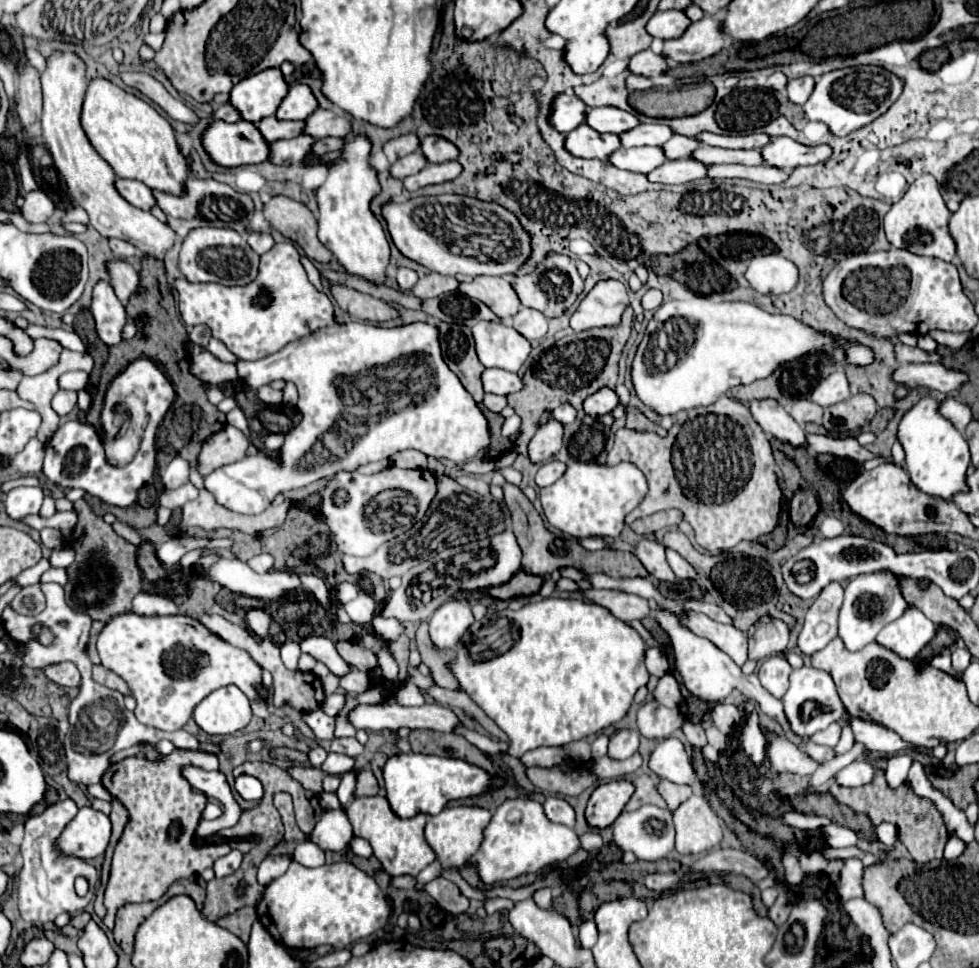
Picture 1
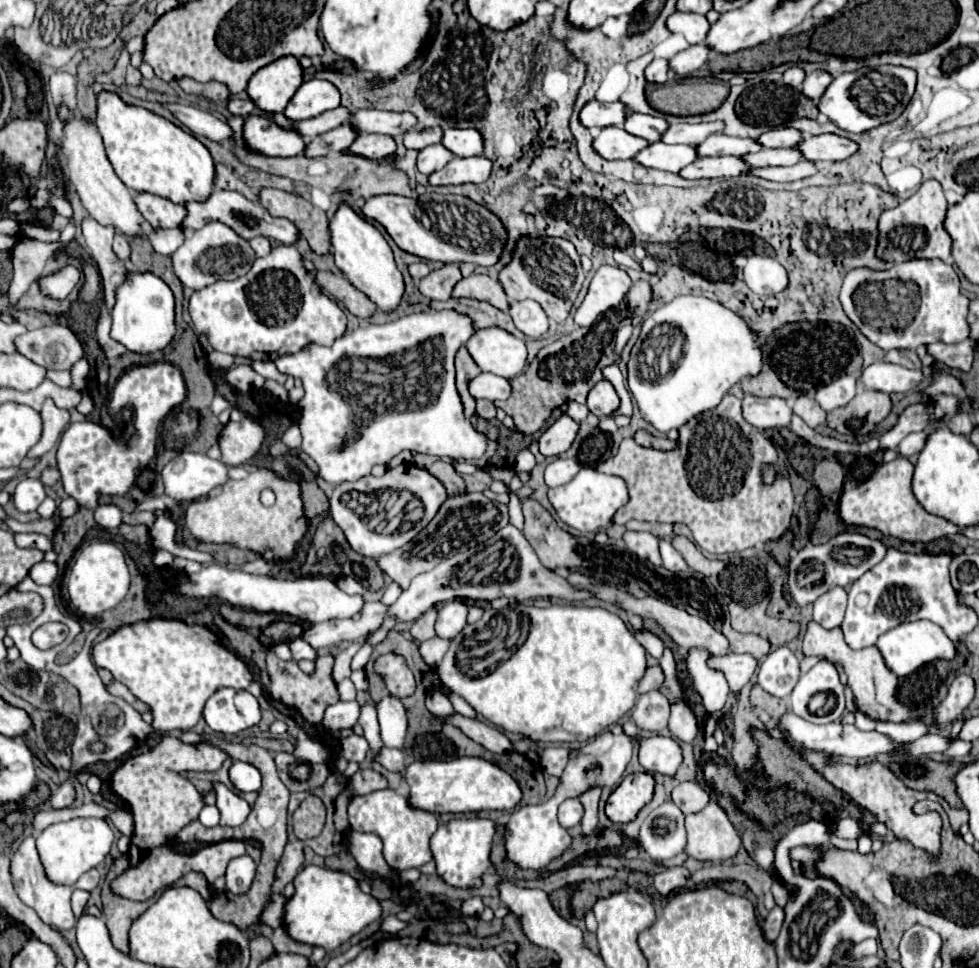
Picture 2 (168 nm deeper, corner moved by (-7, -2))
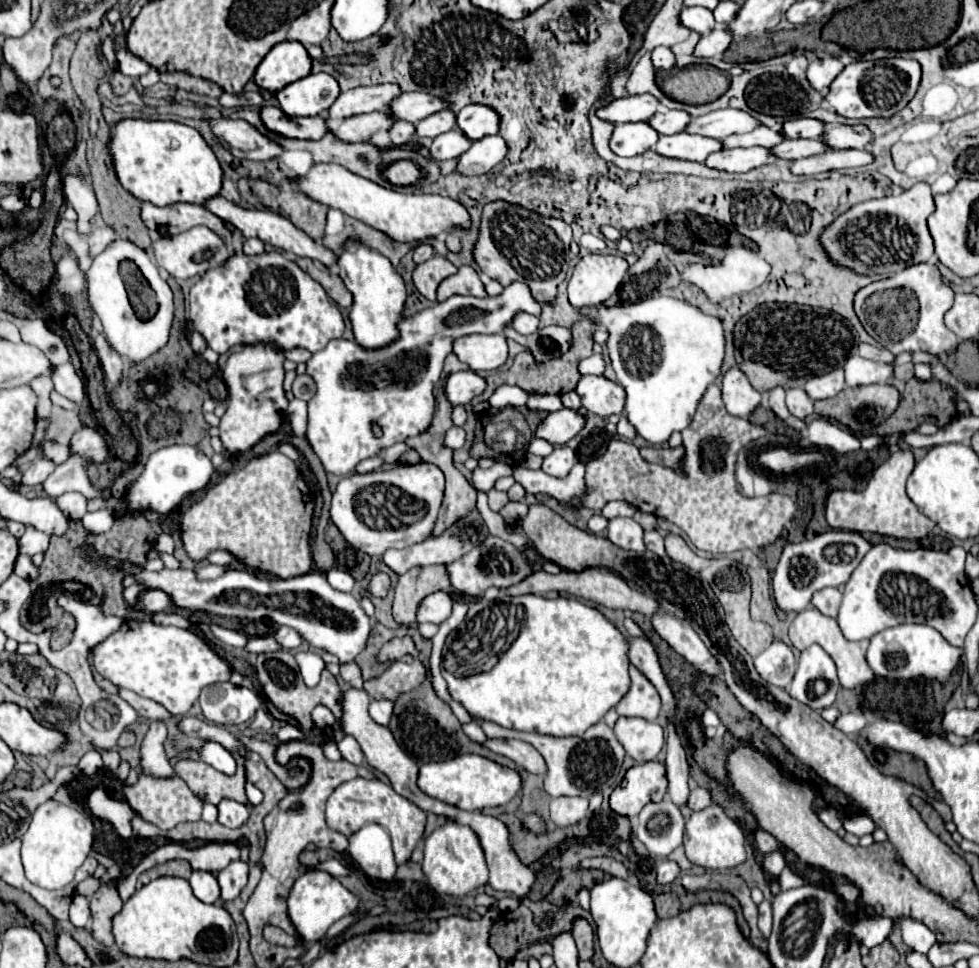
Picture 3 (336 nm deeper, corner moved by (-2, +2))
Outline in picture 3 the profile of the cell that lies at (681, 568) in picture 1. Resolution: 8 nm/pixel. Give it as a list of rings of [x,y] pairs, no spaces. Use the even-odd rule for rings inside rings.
[[[645,531],[645,535],[643,535],[643,541],[645,541],[645,547],[649,549],[649,551],[653,551],[655,555],[659,555],[659,557],[663,557],[665,555],[665,545],[663,545],[663,537],[661,537],[661,533],[659,531]]]

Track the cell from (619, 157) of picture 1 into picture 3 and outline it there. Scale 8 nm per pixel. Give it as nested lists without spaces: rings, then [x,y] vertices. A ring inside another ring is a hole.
[[[691,133],[661,135],[655,145],[655,151],[663,153],[663,157],[675,157],[685,161],[705,161],[711,153],[721,149],[723,149],[723,143],[719,139],[691,135]]]

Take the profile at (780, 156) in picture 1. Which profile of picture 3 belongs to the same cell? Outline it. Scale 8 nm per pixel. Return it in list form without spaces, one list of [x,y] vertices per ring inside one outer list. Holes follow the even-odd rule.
[[[833,123],[833,125],[827,125],[823,141],[833,149],[869,149],[873,135],[869,127],[861,123],[859,125]]]

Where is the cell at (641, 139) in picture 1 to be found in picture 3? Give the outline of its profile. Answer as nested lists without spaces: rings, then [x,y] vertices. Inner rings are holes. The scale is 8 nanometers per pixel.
[[[719,109],[713,113],[707,113],[703,117],[692,117],[691,125],[687,127],[687,133],[699,133],[705,137],[723,139],[727,135],[739,135],[749,133],[757,129],[761,123],[741,109]]]

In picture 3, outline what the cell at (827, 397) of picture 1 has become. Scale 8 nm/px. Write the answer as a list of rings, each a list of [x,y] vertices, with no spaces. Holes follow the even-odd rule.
[[[833,369],[825,375],[819,377],[811,377],[811,381],[807,381],[807,385],[803,385],[803,389],[807,391],[807,395],[811,399],[829,399],[835,397],[841,389],[845,387],[845,377],[843,377],[843,369]]]

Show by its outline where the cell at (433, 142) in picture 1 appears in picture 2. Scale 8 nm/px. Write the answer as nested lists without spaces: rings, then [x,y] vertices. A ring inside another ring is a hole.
[[[446,129],[442,145],[456,157],[474,157],[482,153],[482,137],[476,129]]]

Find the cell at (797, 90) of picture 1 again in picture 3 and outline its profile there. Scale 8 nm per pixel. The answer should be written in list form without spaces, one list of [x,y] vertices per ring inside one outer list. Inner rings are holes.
[[[823,57],[821,61],[811,61],[807,69],[807,79],[817,91],[829,89],[833,79],[843,71],[843,63],[837,57]]]

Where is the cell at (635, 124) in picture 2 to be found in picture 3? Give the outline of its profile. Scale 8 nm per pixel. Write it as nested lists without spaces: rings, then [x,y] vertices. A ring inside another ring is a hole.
[[[659,109],[659,113],[649,121],[649,125],[661,133],[661,135],[673,135],[685,131],[685,127],[691,123],[691,115],[687,111],[677,109]]]

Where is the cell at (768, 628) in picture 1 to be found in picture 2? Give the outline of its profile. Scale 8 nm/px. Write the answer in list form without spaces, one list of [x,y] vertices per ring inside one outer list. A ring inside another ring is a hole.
[[[732,653],[728,657],[712,657],[712,665],[716,665],[716,669],[720,669],[728,677],[730,691],[740,691],[754,679],[760,661],[748,653]]]

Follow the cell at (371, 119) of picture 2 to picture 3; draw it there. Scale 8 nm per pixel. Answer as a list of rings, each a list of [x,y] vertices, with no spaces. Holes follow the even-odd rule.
[[[411,91],[411,93],[403,93],[399,97],[399,101],[395,101],[395,105],[391,105],[389,113],[395,119],[417,123],[419,119],[425,119],[425,117],[429,117],[437,111],[449,109],[449,107],[451,107],[451,103],[447,99],[441,99],[431,93],[423,93],[423,91]]]

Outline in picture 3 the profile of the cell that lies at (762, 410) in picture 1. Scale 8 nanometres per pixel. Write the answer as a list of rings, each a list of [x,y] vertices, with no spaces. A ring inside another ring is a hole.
[[[731,367],[727,373],[723,373],[723,403],[725,409],[735,417],[749,417],[751,411],[755,411],[757,405],[763,403],[761,393],[755,391],[745,377],[745,373],[739,367]]]

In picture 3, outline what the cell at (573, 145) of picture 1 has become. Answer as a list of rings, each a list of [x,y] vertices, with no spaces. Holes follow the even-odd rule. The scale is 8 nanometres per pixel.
[[[647,123],[617,125],[611,135],[611,149],[621,157],[635,157],[655,147],[659,133]]]

